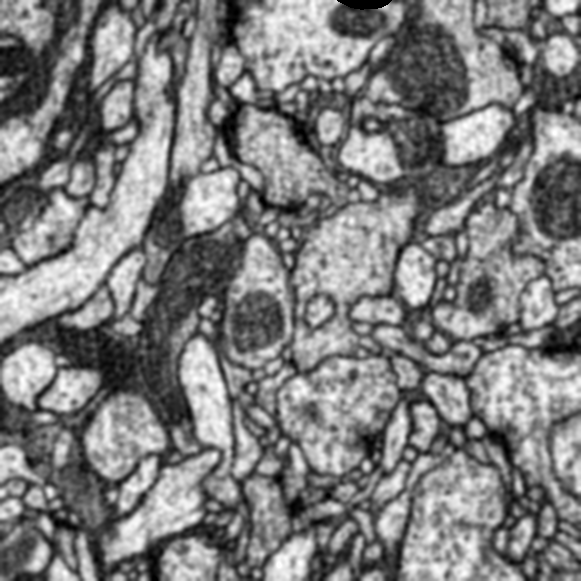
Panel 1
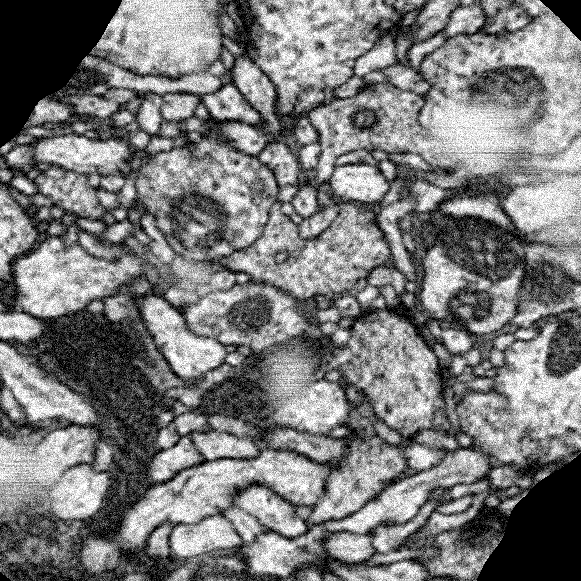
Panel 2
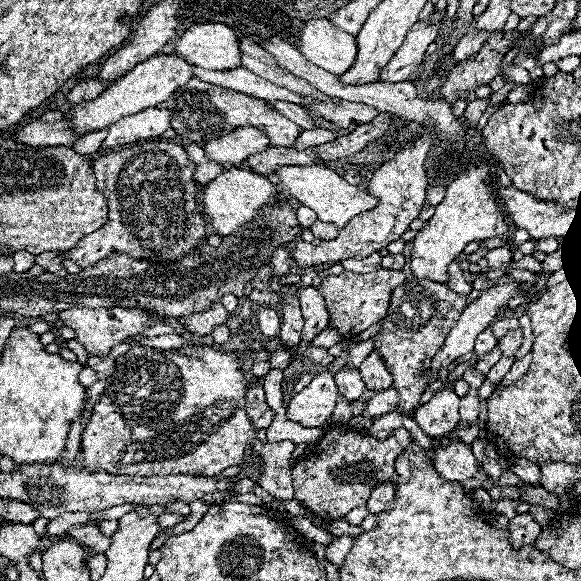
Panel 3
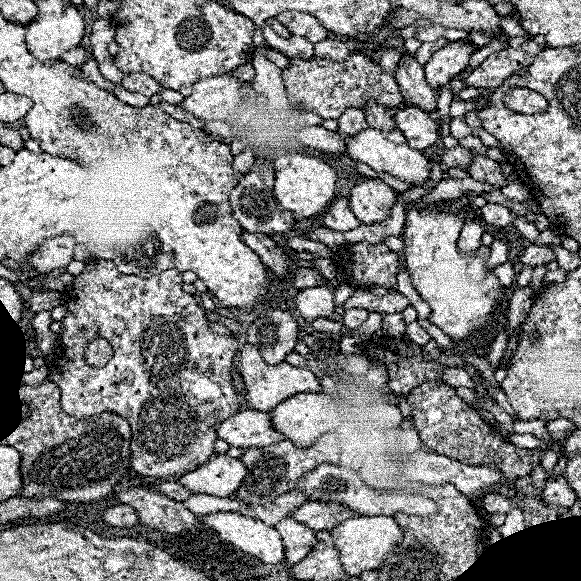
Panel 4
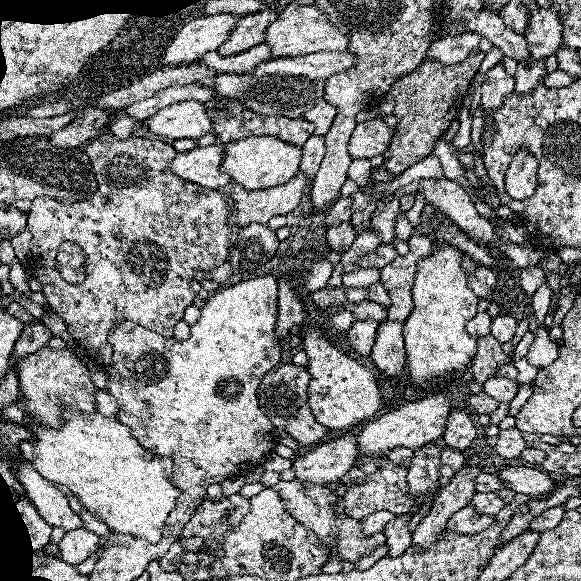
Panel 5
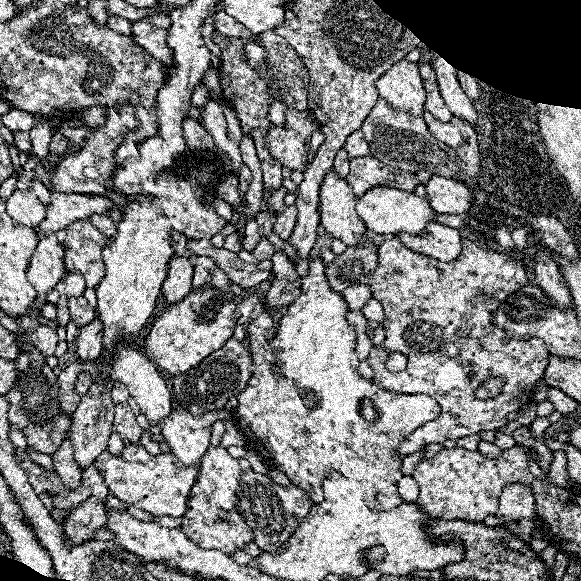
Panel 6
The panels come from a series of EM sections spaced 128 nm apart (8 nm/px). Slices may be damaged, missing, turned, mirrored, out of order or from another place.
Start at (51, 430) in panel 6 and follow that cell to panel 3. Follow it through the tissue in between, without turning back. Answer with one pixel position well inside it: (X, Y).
(506, 507)

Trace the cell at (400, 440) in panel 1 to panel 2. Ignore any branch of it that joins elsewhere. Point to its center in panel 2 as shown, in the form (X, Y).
(248, 139)

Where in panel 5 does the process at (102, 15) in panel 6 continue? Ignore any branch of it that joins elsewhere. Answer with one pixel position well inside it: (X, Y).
(570, 63)

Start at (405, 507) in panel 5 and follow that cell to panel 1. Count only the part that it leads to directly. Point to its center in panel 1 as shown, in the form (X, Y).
(492, 232)

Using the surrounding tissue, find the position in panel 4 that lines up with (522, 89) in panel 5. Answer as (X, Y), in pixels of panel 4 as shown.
(559, 416)

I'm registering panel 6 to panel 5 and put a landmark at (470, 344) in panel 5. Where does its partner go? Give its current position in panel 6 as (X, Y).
(111, 244)

